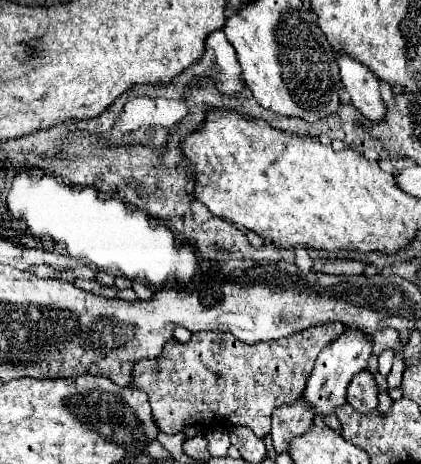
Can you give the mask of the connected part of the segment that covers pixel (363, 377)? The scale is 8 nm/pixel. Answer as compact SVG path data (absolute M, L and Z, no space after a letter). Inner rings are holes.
M369 371L357 373L347 387L347 403L361 415L369 415L377 407L377 395L377 383Z

